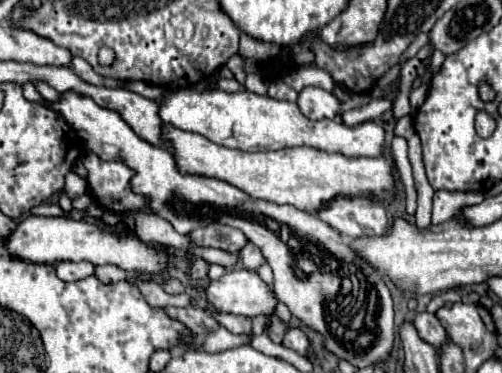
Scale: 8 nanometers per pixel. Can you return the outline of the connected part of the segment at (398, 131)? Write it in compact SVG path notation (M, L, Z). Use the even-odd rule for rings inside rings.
M406 115L406 117L398 119L398 123L396 123L396 129L394 129L394 135L396 135L396 137L404 137L404 139L408 139L412 133L414 133L412 117L410 117L410 115Z

